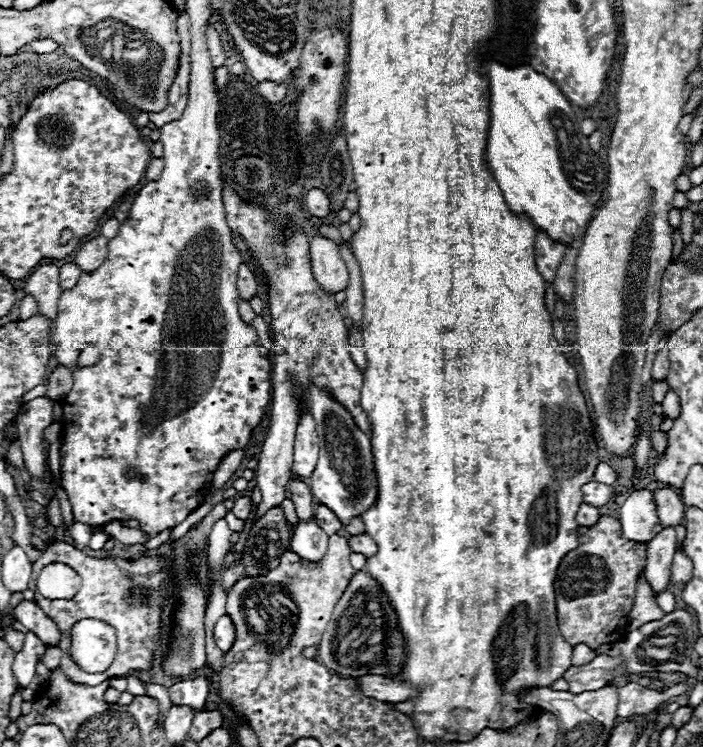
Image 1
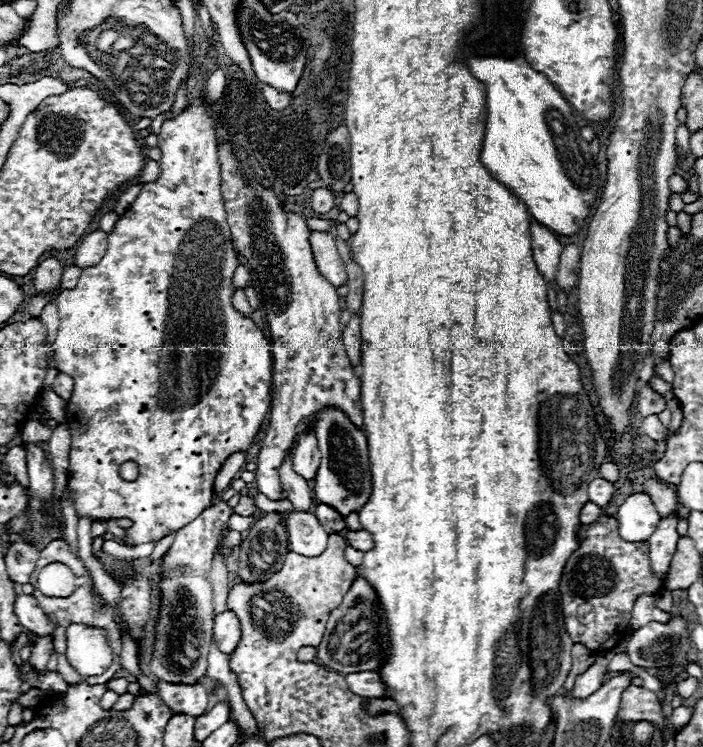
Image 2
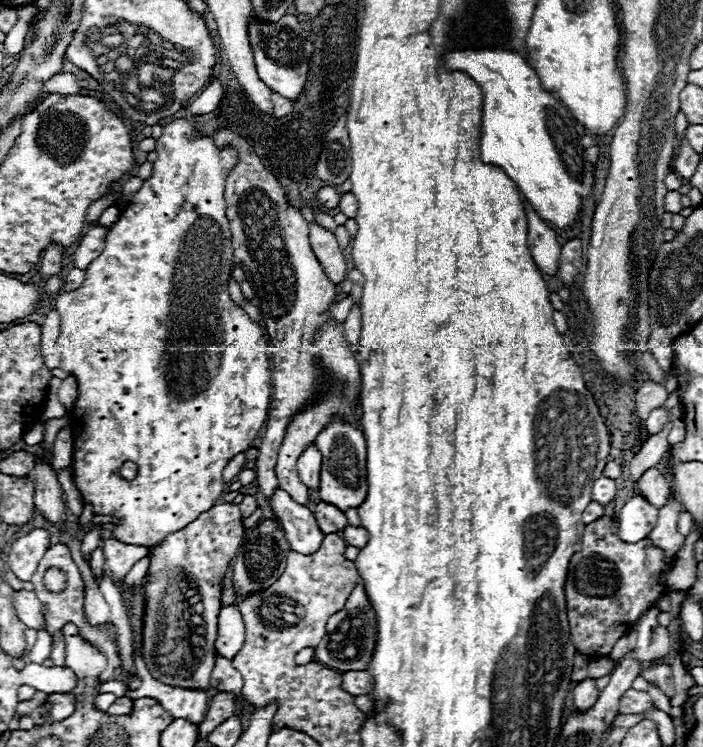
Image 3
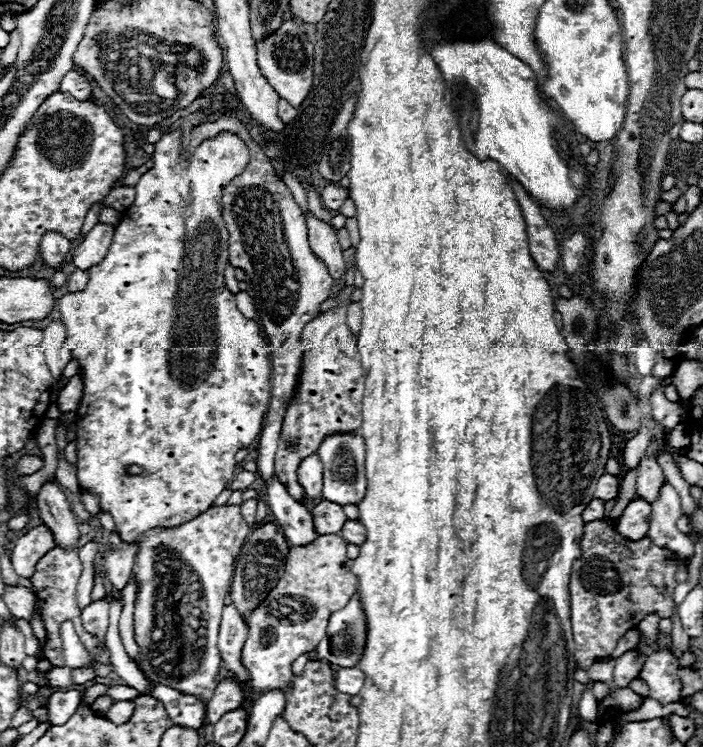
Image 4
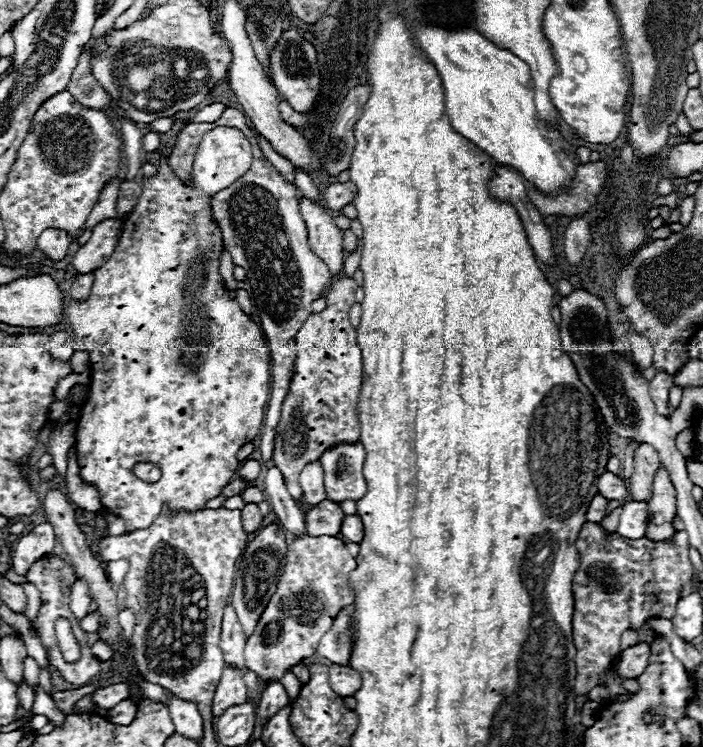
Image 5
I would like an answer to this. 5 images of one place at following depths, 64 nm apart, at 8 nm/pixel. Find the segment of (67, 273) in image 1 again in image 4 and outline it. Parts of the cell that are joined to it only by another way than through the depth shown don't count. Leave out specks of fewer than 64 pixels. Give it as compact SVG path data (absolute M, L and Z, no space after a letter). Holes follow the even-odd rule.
M74 270L68 280L66 280L66 290L68 292L76 292L76 290L82 290L84 286L88 284L88 272L84 270Z

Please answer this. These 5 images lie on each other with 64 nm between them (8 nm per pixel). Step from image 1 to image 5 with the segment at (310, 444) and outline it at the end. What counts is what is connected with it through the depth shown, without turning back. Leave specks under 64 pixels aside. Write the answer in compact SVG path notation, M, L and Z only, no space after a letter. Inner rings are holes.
M316 460L316 462L310 462L306 464L306 468L302 468L300 472L300 486L304 490L304 496L302 500L306 504L320 504L322 500L326 500L326 490L324 490L324 472L322 472L322 464Z

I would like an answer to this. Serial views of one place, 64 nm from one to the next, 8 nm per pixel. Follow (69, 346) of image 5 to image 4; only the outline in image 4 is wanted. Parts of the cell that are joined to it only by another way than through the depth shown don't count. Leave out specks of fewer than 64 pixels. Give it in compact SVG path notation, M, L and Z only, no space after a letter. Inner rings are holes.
M52 320L46 330L44 330L44 338L42 338L42 352L46 358L46 364L52 372L52 376L60 376L62 368L70 362L70 350L64 346L64 338L66 338L66 330L64 324L60 320Z

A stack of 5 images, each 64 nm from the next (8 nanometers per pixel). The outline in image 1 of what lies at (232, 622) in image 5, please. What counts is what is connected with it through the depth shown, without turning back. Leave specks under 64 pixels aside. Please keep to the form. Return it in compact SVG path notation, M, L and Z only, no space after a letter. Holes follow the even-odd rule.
M222 616L216 626L214 626L214 638L216 638L216 646L222 650L222 652L228 652L234 644L234 636L236 636L236 630L234 630L234 624L228 616Z

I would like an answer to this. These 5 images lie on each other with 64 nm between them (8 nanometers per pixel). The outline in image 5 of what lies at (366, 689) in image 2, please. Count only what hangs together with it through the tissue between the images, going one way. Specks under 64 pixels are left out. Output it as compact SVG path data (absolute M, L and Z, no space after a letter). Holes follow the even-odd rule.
M330 666L330 686L340 696L354 696L362 684L362 676L350 666Z

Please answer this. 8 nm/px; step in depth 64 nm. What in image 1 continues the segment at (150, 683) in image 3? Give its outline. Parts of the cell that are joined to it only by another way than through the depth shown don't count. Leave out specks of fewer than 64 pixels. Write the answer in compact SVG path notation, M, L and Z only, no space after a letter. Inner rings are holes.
M204 674L196 678L186 678L182 682L168 686L168 696L172 704L180 704L180 706L186 704L186 706L192 706L194 710L202 710L208 698L208 684L210 684L210 678Z

